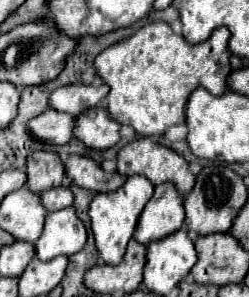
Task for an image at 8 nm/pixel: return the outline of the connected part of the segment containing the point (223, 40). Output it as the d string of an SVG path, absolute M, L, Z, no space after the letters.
M158 21L144 25L130 39L104 49L96 57L94 67L96 75L110 87L104 105L110 119L134 127L142 137L162 135L168 127L182 123L186 97L196 87L206 87L212 95L226 91L226 77L230 73L228 39L230 31L218 27L206 41L192 45L174 33L168 23Z

